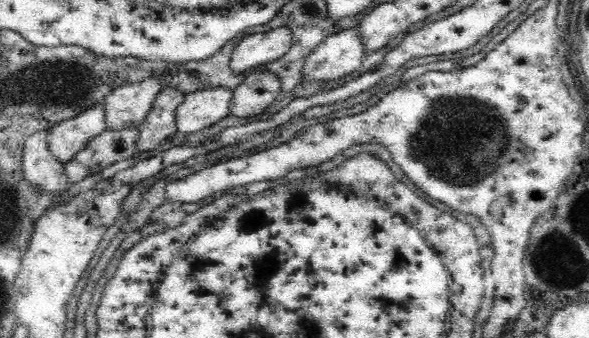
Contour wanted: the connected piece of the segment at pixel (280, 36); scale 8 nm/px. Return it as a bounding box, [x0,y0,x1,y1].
[231,25,291,75]

